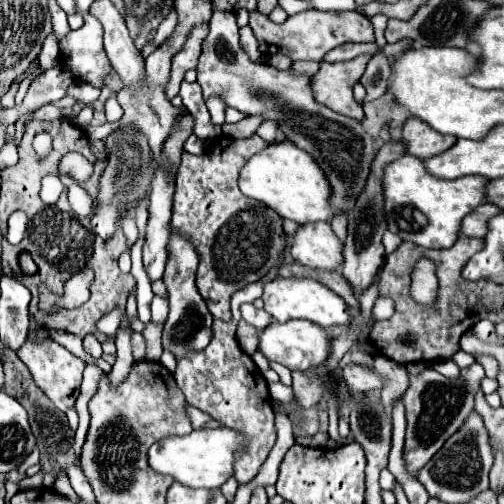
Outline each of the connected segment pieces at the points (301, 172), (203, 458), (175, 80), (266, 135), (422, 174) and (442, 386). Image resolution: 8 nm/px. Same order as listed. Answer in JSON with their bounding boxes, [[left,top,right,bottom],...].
[[240,141,334,225],[148,427,246,489],[166,23,208,99],[256,121,278,141],[384,155,488,249],[402,363,484,477]]

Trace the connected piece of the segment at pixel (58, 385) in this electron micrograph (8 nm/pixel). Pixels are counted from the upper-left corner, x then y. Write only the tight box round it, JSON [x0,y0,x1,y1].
[16,329,86,411]

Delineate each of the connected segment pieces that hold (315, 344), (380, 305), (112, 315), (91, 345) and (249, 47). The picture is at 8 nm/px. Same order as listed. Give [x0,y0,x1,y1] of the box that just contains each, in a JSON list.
[[258,319,330,371],[372,297,394,321],[96,309,122,335],[83,335,102,359],[240,25,262,61]]

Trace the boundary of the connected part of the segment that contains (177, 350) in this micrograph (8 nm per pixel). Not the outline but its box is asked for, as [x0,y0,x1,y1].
[162,233,212,359]

